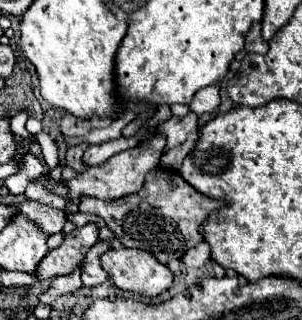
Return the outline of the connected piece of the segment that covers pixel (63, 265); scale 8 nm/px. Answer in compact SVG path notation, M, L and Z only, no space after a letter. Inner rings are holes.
M86 224L84 228L76 228L72 234L64 238L64 242L50 250L42 262L38 264L34 276L36 282L44 282L56 276L66 276L72 274L82 266L82 260L86 252L98 242L98 226L96 224Z

